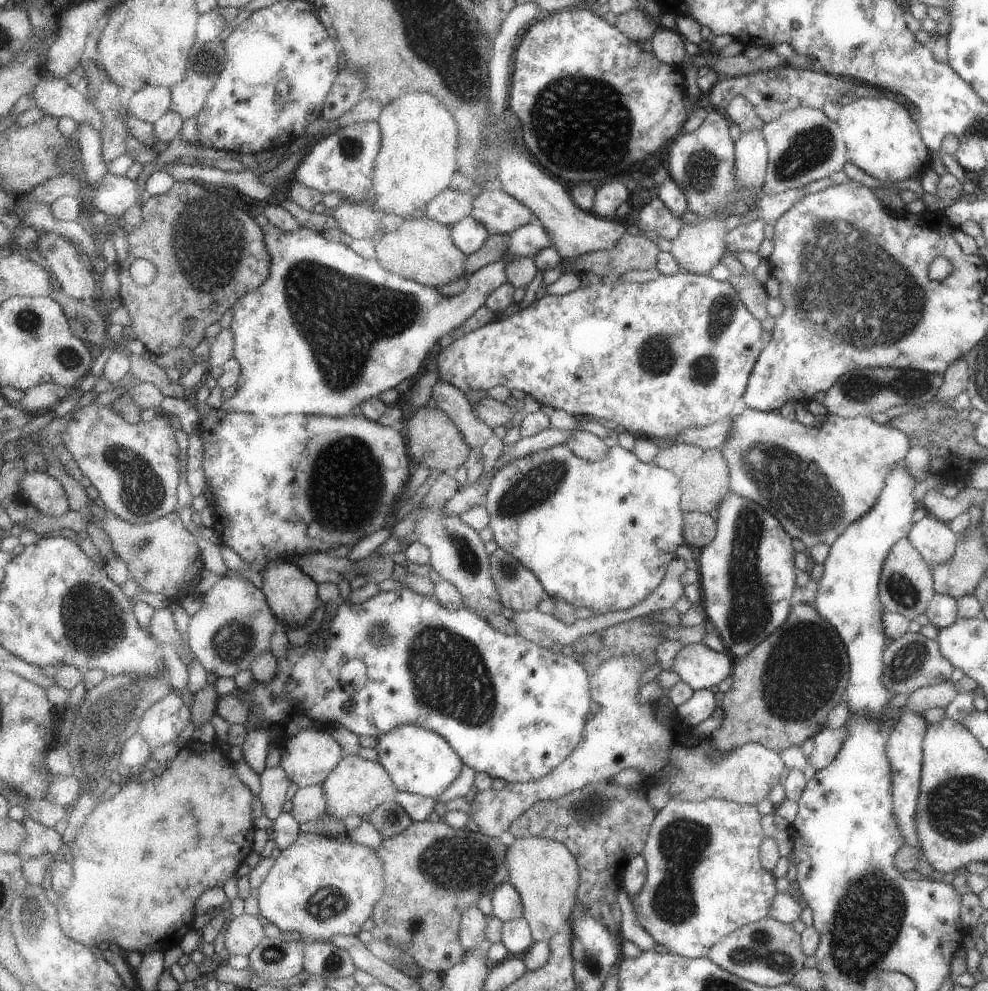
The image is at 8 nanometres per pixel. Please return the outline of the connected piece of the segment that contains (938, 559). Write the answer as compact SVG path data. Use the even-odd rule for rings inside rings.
M928 514L912 524L906 538L929 569L948 562L957 543L948 524Z

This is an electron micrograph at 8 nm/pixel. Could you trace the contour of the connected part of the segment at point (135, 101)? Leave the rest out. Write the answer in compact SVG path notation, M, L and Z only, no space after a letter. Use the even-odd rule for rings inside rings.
M149 86L149 90L139 90L131 98L129 113L141 121L155 124L171 109L171 90L165 86Z

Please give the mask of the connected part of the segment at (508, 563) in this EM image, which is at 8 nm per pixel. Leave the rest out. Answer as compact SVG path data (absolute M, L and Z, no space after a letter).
M503 548L497 549L490 558L492 578L502 604L513 612L535 610L547 596L539 578Z

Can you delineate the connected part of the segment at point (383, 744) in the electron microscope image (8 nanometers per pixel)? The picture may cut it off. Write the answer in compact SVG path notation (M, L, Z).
M401 726L383 734L377 739L376 750L381 756L380 764L385 766L393 778L398 791L433 798L441 798L453 780L461 774L464 760L457 754L445 738L421 726Z

